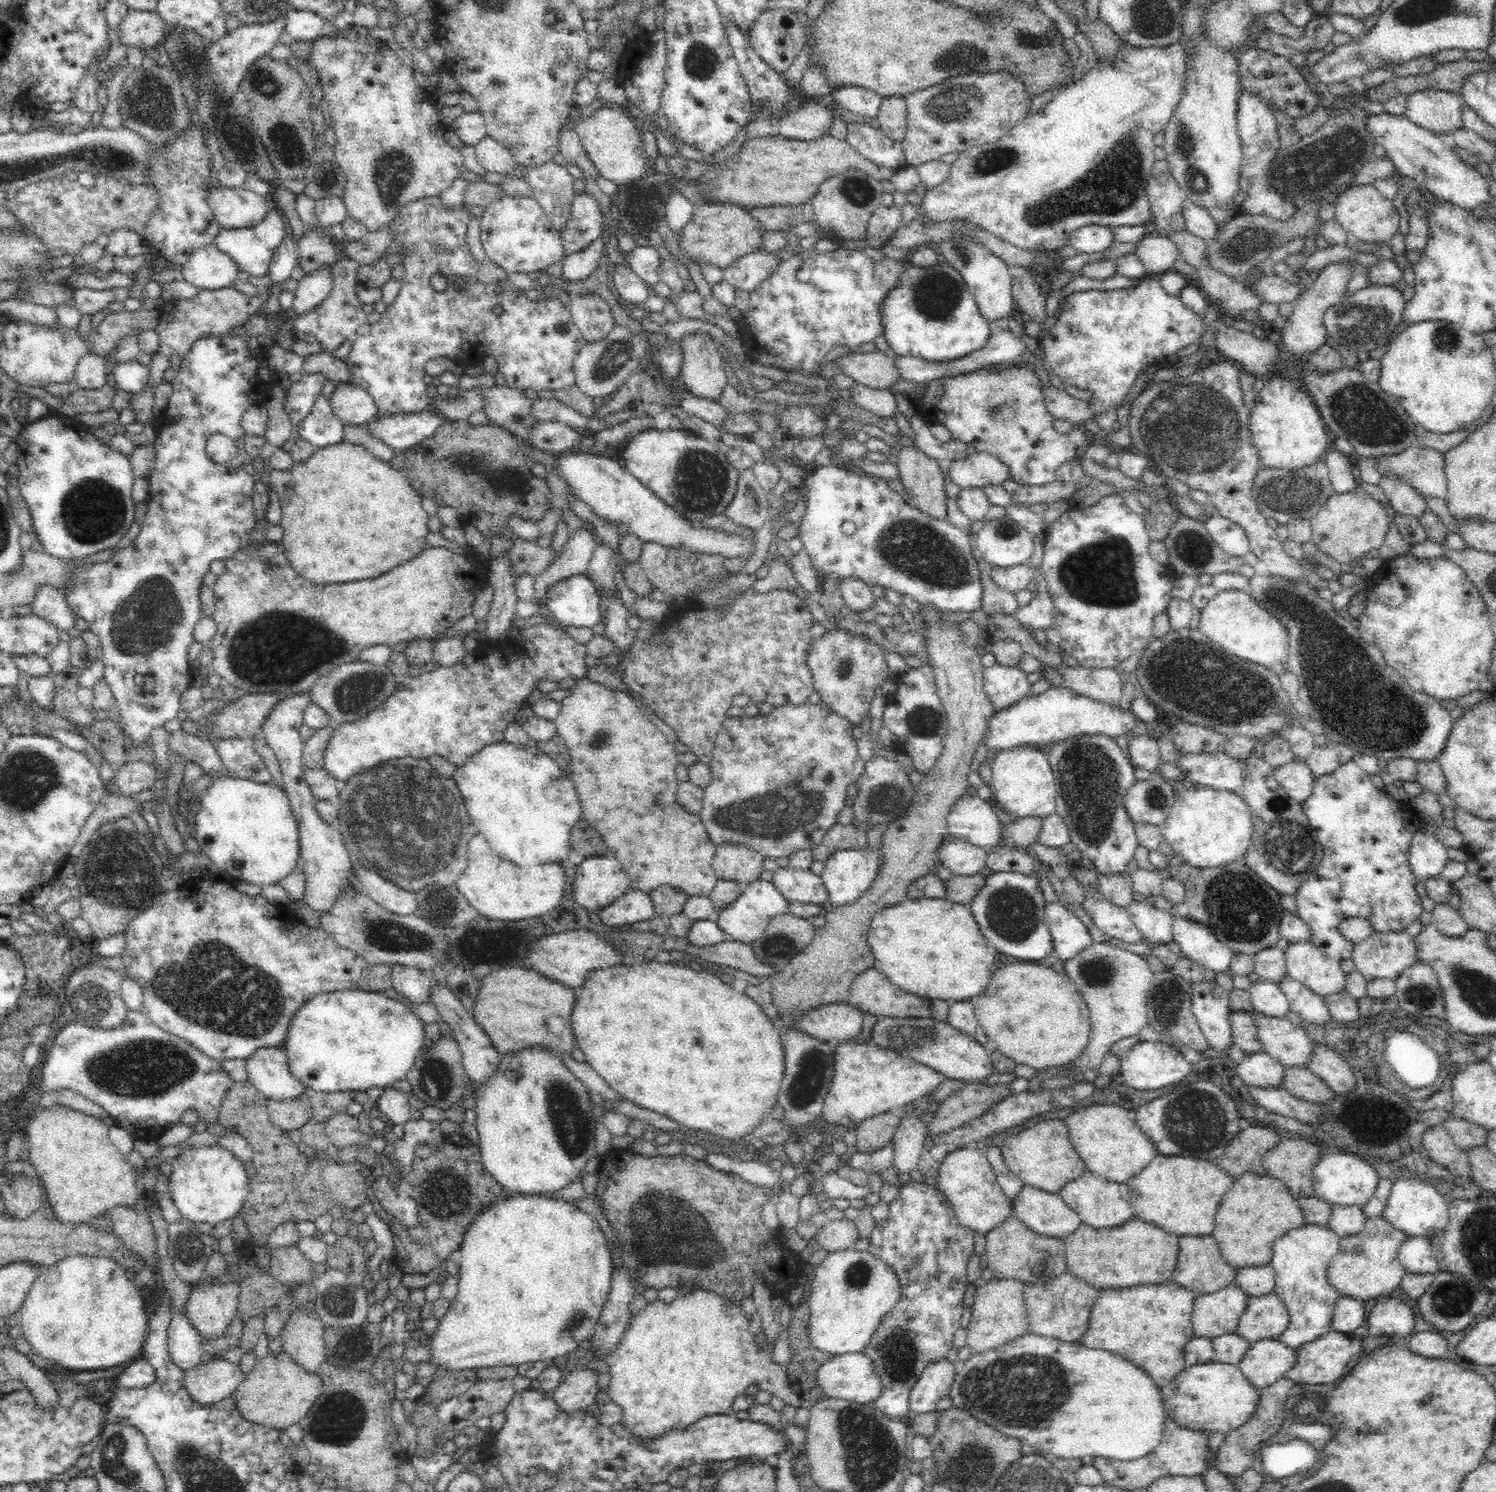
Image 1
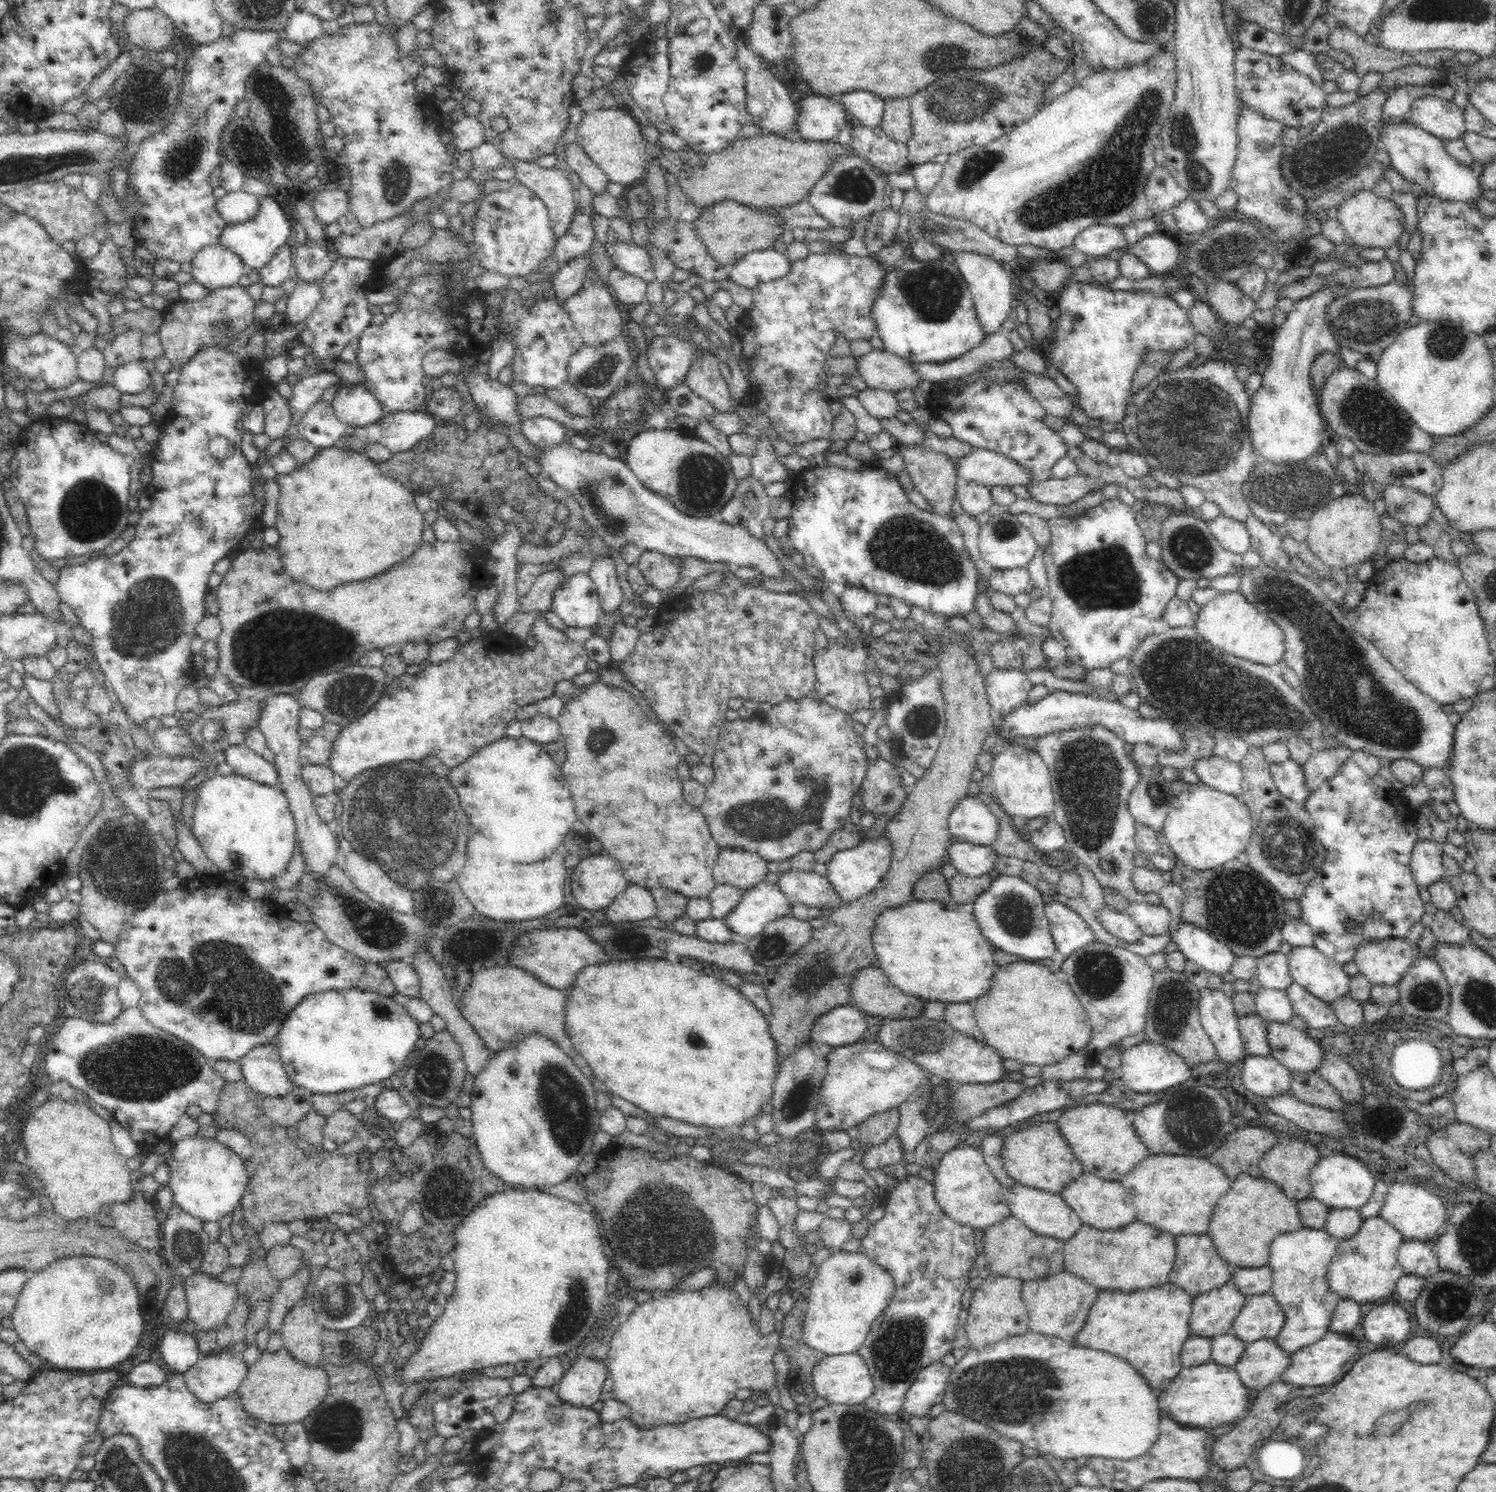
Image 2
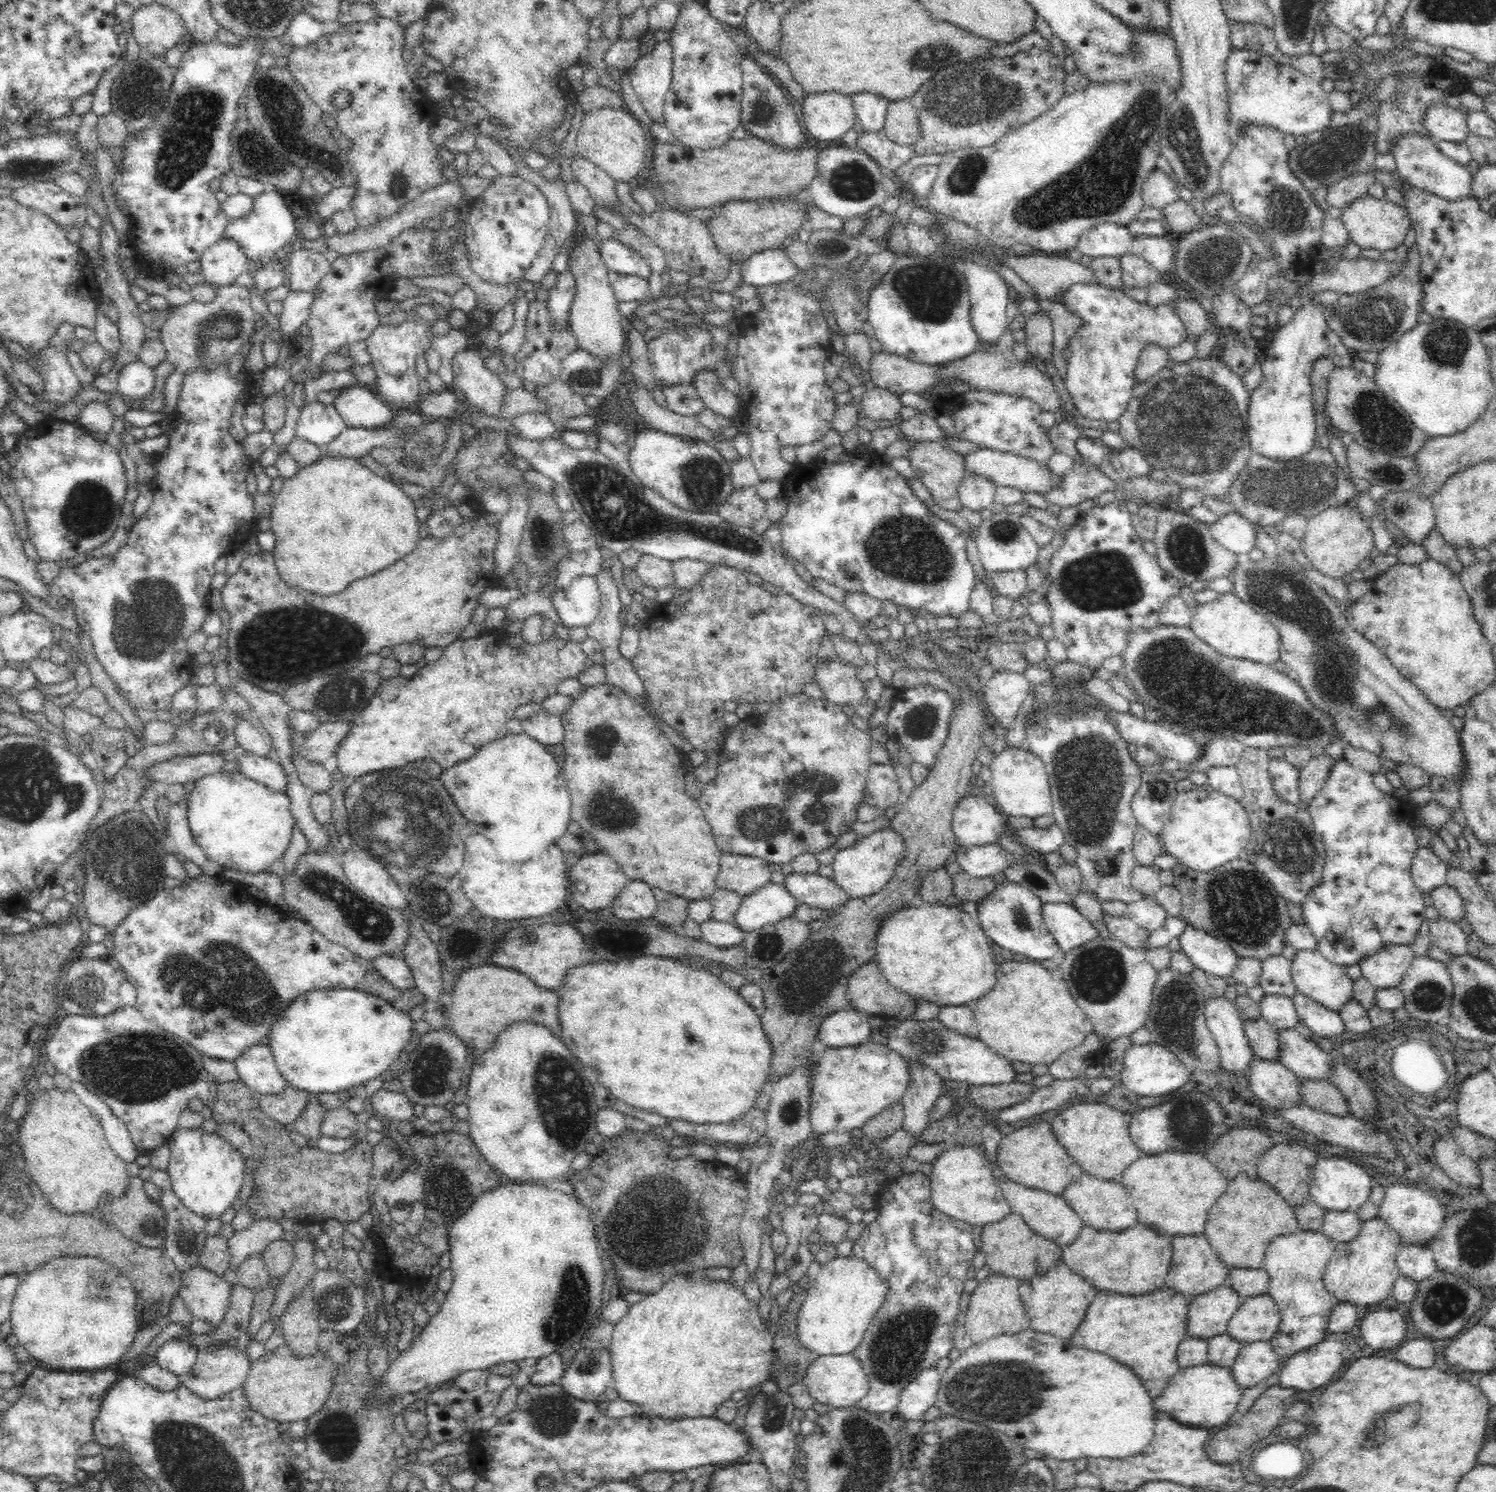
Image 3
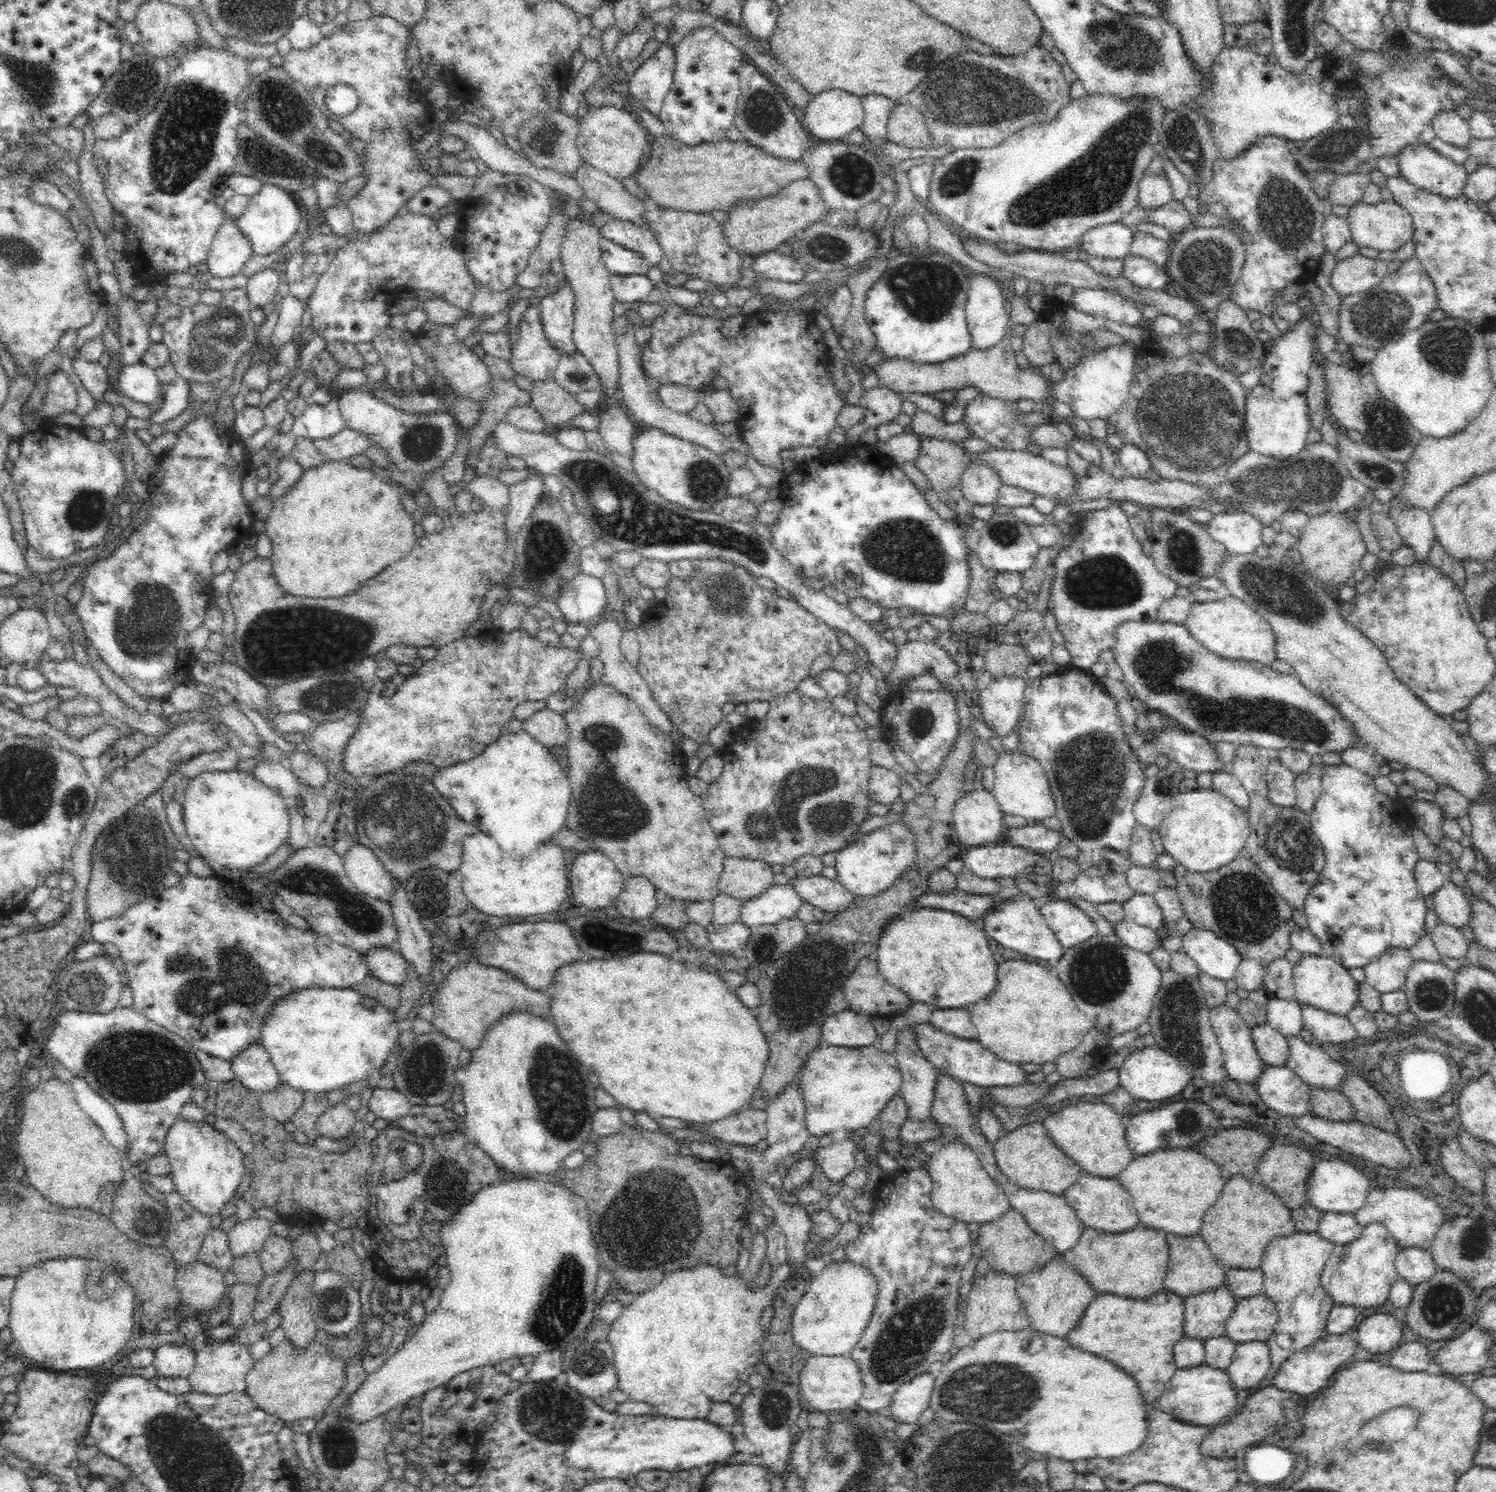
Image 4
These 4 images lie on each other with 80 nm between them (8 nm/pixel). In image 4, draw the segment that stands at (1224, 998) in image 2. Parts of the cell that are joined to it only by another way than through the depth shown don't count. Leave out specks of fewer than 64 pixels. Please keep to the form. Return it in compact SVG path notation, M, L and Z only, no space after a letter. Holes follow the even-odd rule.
M1220 1004L1220 1006L1214 1006L1214 1008L1209 1010L1209 1020L1212 1031L1216 1034L1217 1042L1221 1047L1224 1068L1229 1078L1238 1081L1238 1084L1255 1084L1263 1072L1264 1062L1255 1050L1250 1028L1246 1025L1242 1016L1240 1016L1235 1008Z

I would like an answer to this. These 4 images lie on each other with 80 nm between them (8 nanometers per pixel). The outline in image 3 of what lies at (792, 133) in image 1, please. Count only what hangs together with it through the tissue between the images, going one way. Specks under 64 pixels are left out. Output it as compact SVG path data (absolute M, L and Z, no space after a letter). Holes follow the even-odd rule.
M837 92L810 94L802 104L804 131L817 141L833 141L850 128L858 128L857 115L850 95Z

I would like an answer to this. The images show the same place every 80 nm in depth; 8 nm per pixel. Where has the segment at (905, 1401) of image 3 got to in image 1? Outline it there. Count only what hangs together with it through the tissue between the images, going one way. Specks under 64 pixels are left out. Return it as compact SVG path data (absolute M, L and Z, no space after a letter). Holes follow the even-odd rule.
M942 1358L928 1365L915 1382L909 1394L912 1415L936 1410L939 1400L949 1396L957 1363Z

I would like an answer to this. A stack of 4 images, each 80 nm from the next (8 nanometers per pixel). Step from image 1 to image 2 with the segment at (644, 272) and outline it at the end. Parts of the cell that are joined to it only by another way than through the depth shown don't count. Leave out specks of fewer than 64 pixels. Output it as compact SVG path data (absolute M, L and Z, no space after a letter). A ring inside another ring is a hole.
M617 241L604 246L609 254L609 260L614 262L620 270L629 272L638 278L652 283L655 280L655 272L649 252L635 242L624 243Z

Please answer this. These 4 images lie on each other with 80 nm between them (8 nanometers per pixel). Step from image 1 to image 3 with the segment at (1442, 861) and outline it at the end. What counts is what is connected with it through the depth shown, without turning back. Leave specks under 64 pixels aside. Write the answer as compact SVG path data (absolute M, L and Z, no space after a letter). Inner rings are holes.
M1418 846L1410 866L1415 885L1422 892L1430 892L1436 886L1446 884L1448 866L1434 854L1432 847Z

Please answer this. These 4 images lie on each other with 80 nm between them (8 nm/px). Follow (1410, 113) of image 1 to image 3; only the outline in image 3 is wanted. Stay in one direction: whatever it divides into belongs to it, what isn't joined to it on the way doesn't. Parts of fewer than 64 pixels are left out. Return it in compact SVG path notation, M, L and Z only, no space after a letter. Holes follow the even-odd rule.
M1433 105L1425 112L1425 128L1436 142L1449 141L1463 144L1469 136L1467 118L1457 108Z

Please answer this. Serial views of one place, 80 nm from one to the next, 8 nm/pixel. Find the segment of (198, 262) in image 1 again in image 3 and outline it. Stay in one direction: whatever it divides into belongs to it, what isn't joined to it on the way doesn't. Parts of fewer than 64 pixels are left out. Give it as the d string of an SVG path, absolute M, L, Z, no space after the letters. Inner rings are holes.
M223 236L216 244L204 250L200 256L199 269L206 284L221 287L236 283L236 278L248 271L248 263L240 245Z

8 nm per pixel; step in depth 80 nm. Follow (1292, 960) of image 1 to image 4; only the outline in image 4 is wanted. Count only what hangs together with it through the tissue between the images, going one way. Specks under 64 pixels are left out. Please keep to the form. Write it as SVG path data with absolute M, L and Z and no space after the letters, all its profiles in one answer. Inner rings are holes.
M1302 953L1300 960L1293 964L1293 983L1295 999L1299 1003L1315 1006L1316 1009L1326 1010L1334 1015L1344 1017L1359 1002L1359 986L1348 969L1324 954Z

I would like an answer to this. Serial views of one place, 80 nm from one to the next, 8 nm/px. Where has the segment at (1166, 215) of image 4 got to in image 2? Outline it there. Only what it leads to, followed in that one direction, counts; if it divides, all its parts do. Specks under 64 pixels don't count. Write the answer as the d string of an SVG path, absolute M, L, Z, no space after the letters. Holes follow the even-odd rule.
M1191 199L1180 202L1176 208L1172 208L1170 213L1176 218L1181 236L1196 237L1204 235L1208 229L1212 228L1212 224L1214 223L1200 209L1198 204Z

